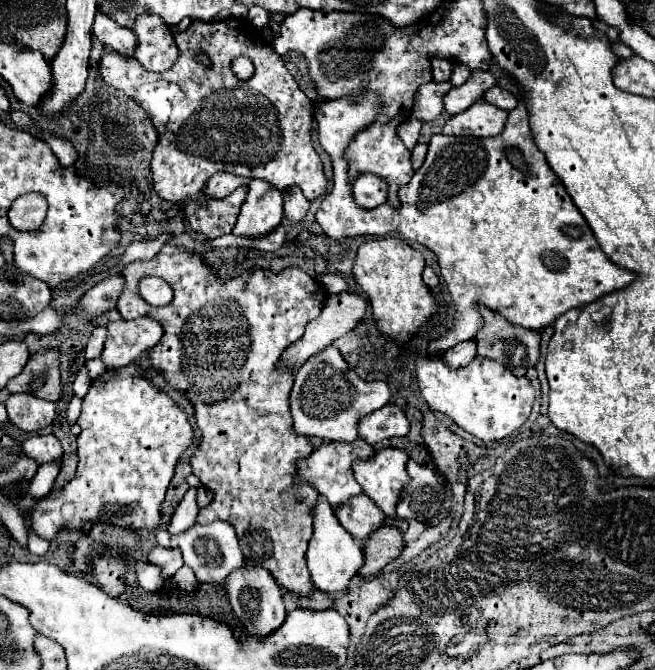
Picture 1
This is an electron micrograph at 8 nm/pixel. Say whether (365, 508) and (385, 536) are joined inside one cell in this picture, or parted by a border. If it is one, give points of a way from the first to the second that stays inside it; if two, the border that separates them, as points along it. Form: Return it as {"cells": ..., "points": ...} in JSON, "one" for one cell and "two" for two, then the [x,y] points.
{"cells":"two","points":[[362,545],[375,530],[386,524]]}

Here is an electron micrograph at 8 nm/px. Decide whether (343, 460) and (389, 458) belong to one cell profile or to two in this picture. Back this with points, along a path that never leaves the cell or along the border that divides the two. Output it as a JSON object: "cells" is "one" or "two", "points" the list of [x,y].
{"cells":"two","points":[[363,493],[363,489],[355,480],[353,474],[353,462],[357,460],[370,460],[375,456],[376,452]]}

